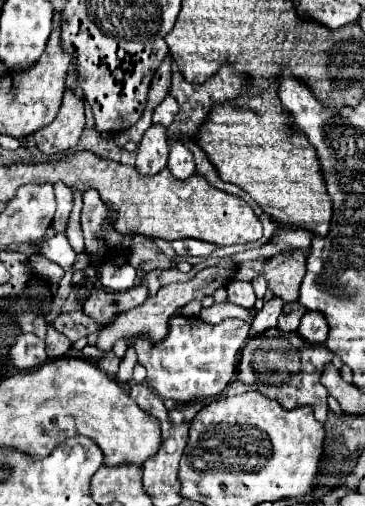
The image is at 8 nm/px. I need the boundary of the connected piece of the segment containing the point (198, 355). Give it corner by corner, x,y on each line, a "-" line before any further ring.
181,314
173,316
165,340
161,342
151,342
147,338
135,340
139,364
147,370
145,378
147,386
155,390
161,398
177,402
219,396
239,368
239,352
245,346
249,328
251,324
239,318
227,318
211,326
201,318
189,318

